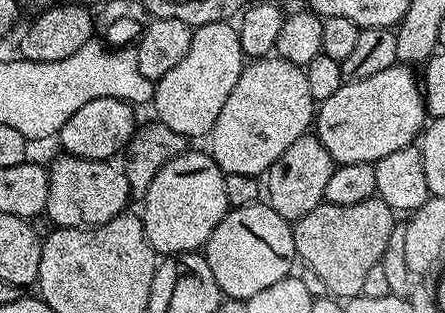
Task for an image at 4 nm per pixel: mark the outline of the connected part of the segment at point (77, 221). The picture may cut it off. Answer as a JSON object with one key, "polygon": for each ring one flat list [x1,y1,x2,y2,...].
{"polygon":[[67,154,57,155,53,164,47,165,48,169,48,197,44,211,52,219,53,225,58,228,97,228,110,218,120,216,129,207,128,200,132,196,130,186,126,182,126,174,119,163,107,160,87,160]]}

